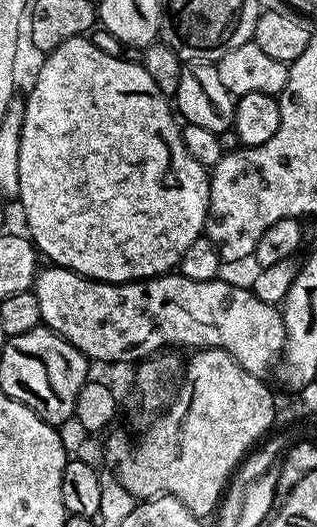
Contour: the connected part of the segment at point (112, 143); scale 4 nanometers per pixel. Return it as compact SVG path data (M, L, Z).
M77 36L67 39L66 42L60 43L59 46L47 53L43 69L39 73L39 79L36 80L35 89L24 98L23 112L21 114L21 138L19 139L19 191L17 197L21 201L21 209L25 212L25 225L28 236L31 238L38 254L42 258L50 257L48 260L54 265L61 266L62 269L70 269L76 273L81 273L84 277L90 277L93 281L107 281L110 283L128 283L130 281L144 281L151 277L160 277L170 271L176 270L183 259L183 251L195 243L205 232L205 220L209 214L209 173L206 166L200 165L191 155L187 155L187 147L181 138L181 125L175 116L174 106L170 98L161 93L155 80L145 70L144 64L133 61L124 61L121 57L116 57L113 53L108 53L105 49L100 49L93 41L88 41L88 36Z

